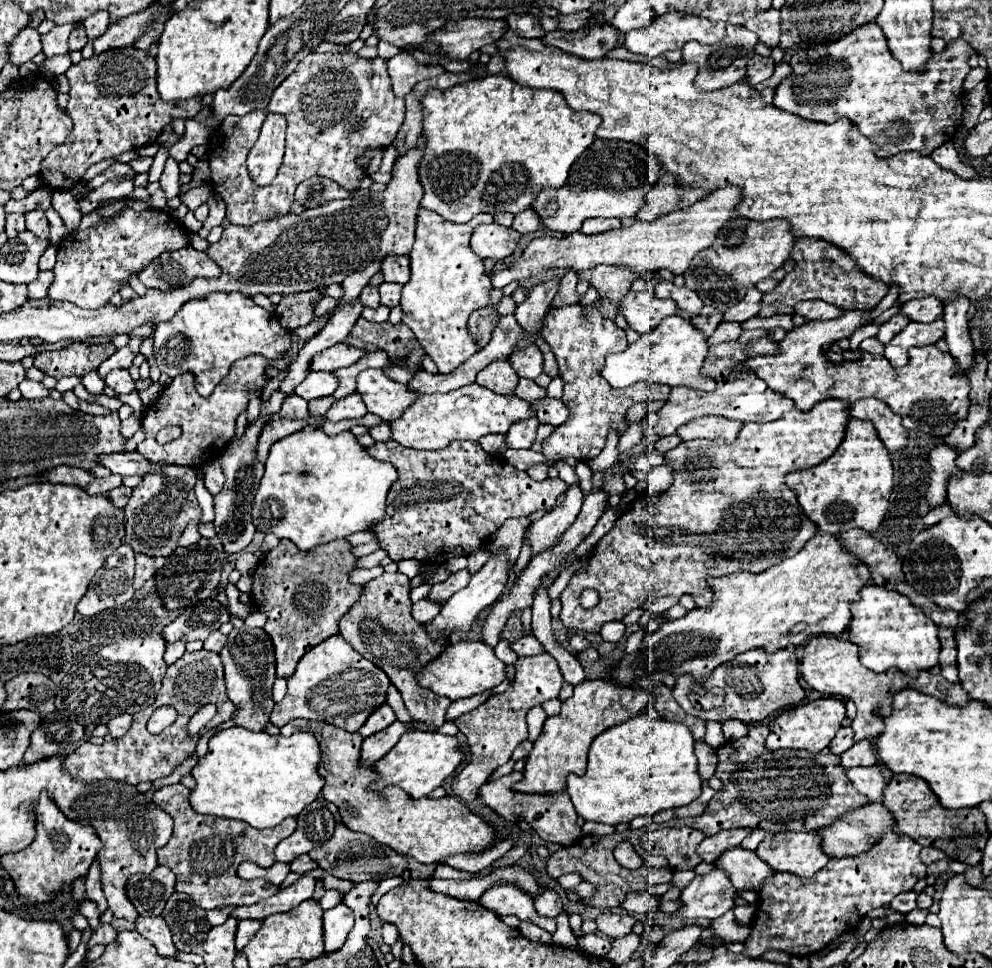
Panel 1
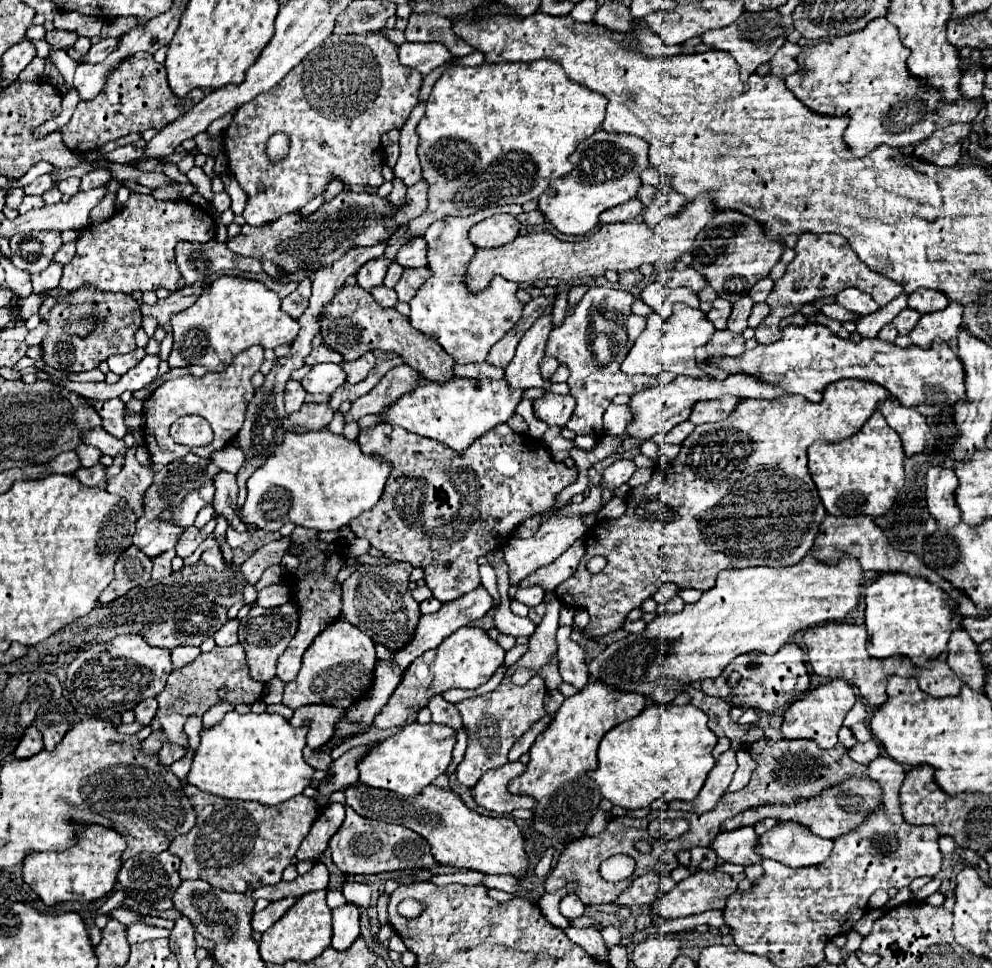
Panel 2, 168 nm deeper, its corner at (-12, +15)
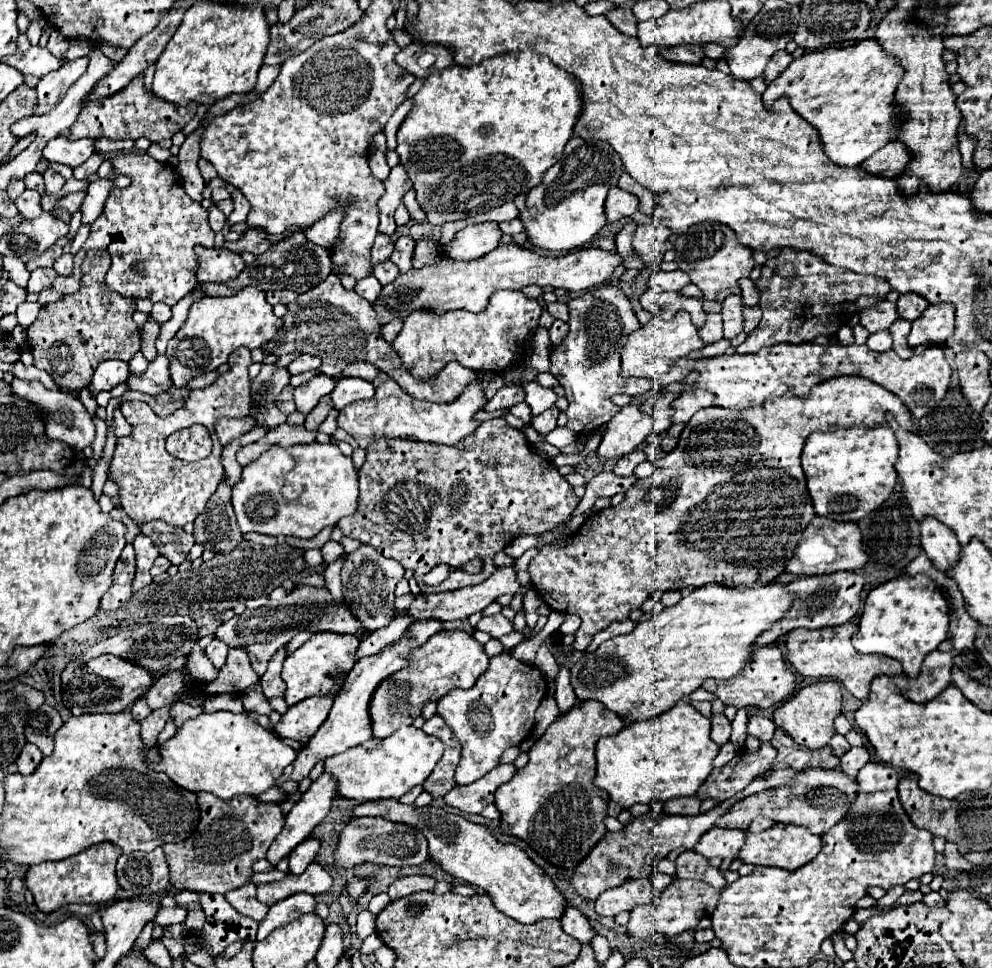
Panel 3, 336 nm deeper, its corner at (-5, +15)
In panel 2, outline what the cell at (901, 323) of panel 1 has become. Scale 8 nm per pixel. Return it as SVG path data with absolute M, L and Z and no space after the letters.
M906 307L904 311L900 311L896 317L894 317L894 327L898 329L898 333L900 335L908 335L912 329L914 329L914 325L918 323L918 319L920 319L920 313L916 311L916 309L910 309L910 307Z

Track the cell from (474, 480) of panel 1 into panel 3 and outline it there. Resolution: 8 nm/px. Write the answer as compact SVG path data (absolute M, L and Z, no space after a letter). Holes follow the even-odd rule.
M503 417L481 423L467 441L461 441L455 447L407 439L379 439L367 449L367 461L359 471L359 485L359 509L353 515L343 517L337 527L343 535L367 543L381 551L383 557L395 559L405 569L411 569L421 593L455 591L467 585L483 583L497 569L493 557L515 537L541 535L567 523L581 501L565 477L557 473L555 465L535 455L527 445L523 431L507 425ZM477 555L485 561L483 571L477 575L465 573L463 565ZM441 563L451 567L451 575L437 587L425 585L423 575Z

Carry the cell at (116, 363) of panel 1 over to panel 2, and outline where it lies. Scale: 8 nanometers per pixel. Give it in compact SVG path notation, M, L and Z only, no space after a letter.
M136 347L134 351L126 353L126 355L114 355L108 359L108 365L110 365L110 371L118 373L118 375L124 375L126 369L132 369L142 357L146 355L146 351L142 347Z

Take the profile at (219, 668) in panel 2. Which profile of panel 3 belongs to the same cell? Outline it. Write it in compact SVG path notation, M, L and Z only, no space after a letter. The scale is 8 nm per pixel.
M229 649L227 663L219 669L219 677L207 685L207 693L243 695L255 681L259 681L259 675L251 669L247 653L243 649Z

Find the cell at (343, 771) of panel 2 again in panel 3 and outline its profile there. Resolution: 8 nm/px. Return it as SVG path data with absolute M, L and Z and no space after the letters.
M321 773L321 777L311 783L309 791L301 795L299 803L295 803L293 811L285 819L283 831L267 851L265 859L273 867L277 867L281 859L289 857L289 853L309 837L313 827L323 821L323 817L329 813L335 795L337 795L335 781L327 773Z

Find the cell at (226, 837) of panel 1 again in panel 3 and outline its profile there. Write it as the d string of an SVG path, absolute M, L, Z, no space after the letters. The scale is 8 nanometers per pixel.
M197 793L201 821L197 831L181 841L163 845L169 863L169 883L175 891L191 889L205 893L227 893L249 883L251 865L265 857L281 833L285 817L279 803L259 803L255 797L233 797L223 801L211 793Z

